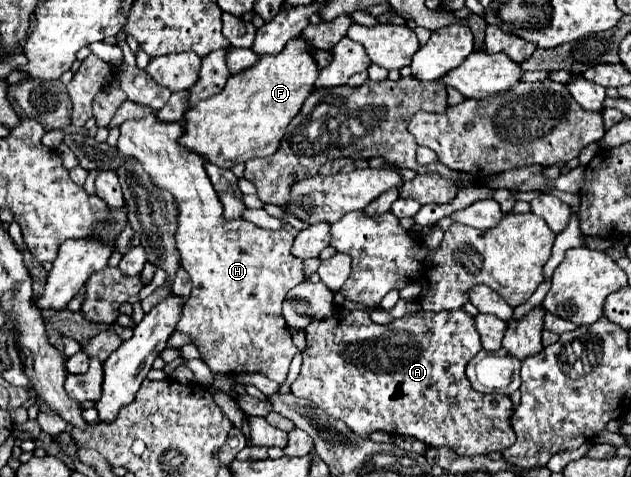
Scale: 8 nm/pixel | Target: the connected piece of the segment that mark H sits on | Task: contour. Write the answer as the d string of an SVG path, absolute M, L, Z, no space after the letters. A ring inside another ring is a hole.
M147 115L143 119L125 121L119 129L119 153L139 159L151 181L159 189L165 189L173 195L179 211L175 241L181 255L181 265L189 273L193 289L185 303L181 321L177 323L177 331L191 337L191 343L199 349L201 359L205 361L205 365L209 365L213 373L233 377L241 373L261 373L271 381L283 385L285 375L289 371L289 363L297 353L297 347L291 341L291 333L287 331L287 323L281 315L281 303L287 291L305 279L303 261L297 261L297 257L293 257L291 253L295 239L293 233L289 233L287 229L267 231L245 219L225 219L223 205L203 169L203 159L179 143L183 135L181 125L159 123L155 115Z

